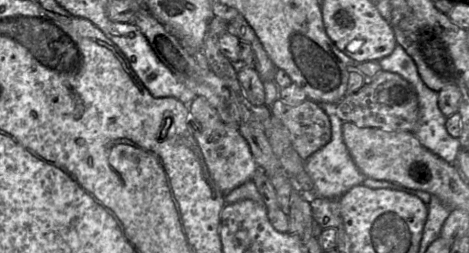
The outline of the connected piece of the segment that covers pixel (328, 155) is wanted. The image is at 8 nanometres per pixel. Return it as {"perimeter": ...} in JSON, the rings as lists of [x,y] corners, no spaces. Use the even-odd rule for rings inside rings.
{"perimeter":[[[323,102],[318,103],[318,105],[329,117],[331,123],[331,139],[325,146],[313,153],[305,161],[305,170],[313,182],[313,193],[315,196],[339,199],[352,187],[363,185],[366,177],[356,167],[343,141],[343,121],[336,114],[336,104]]]}

